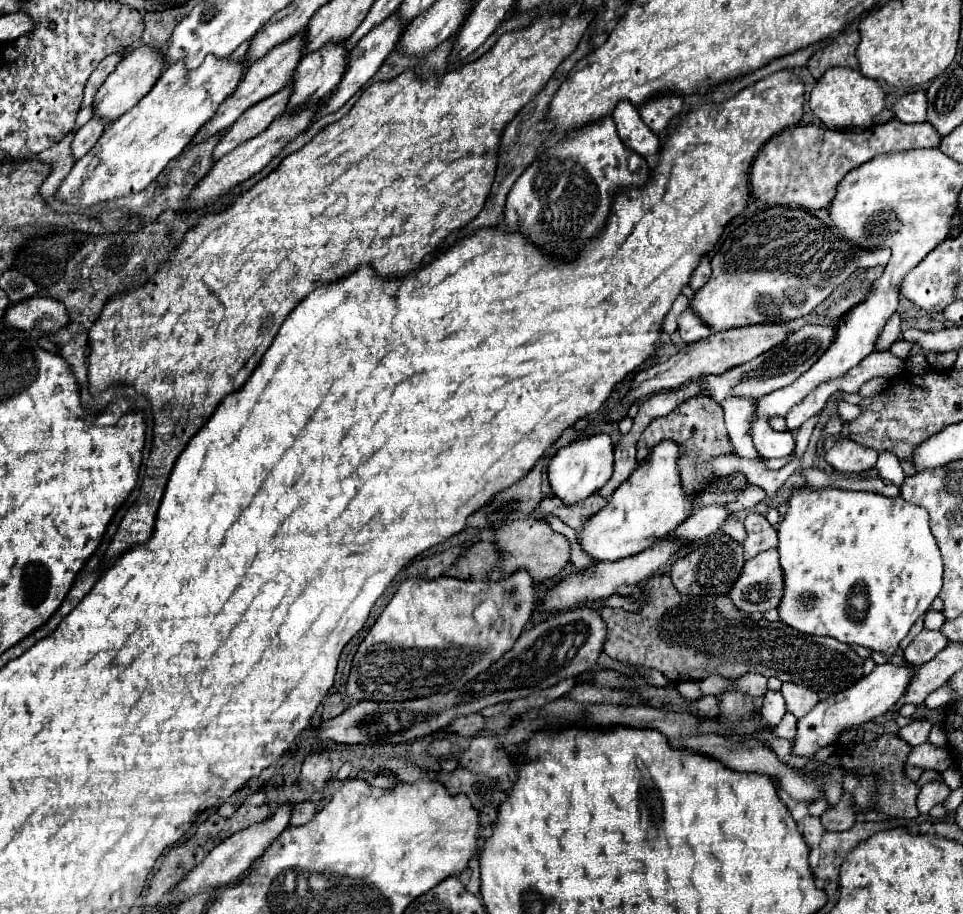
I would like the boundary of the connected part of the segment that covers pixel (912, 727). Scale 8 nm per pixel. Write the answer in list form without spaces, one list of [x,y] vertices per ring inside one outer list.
[[[912,721],[910,725],[902,727],[896,737],[900,737],[902,741],[910,743],[910,745],[920,745],[920,743],[926,743],[928,741],[928,733],[930,733],[932,725],[930,721]]]

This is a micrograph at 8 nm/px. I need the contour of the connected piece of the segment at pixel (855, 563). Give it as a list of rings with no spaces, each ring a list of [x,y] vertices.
[[[834,487],[798,493],[788,501],[788,513],[778,527],[778,539],[780,565],[786,577],[786,589],[778,609],[780,621],[800,633],[826,635],[848,645],[862,645],[892,655],[914,621],[930,609],[942,589],[942,559],[928,527],[928,513],[902,497]]]

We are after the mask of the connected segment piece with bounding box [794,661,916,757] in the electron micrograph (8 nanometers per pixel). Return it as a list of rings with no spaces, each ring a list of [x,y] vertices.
[[[904,661],[902,665],[882,663],[882,665],[876,665],[870,675],[862,677],[852,687],[840,691],[834,697],[820,701],[806,717],[798,719],[798,735],[794,741],[794,753],[810,757],[818,747],[836,743],[836,737],[842,731],[852,729],[852,727],[860,727],[862,723],[872,721],[872,719],[888,713],[904,697],[914,675],[916,675],[914,663],[908,663],[908,661]]]

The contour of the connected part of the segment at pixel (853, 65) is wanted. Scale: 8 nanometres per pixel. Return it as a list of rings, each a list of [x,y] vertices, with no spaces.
[[[848,29],[848,31],[842,31],[838,37],[834,37],[828,45],[816,49],[806,63],[812,77],[820,79],[830,67],[858,69],[858,59],[854,55],[856,47],[858,47],[858,41],[860,41],[858,31]]]

